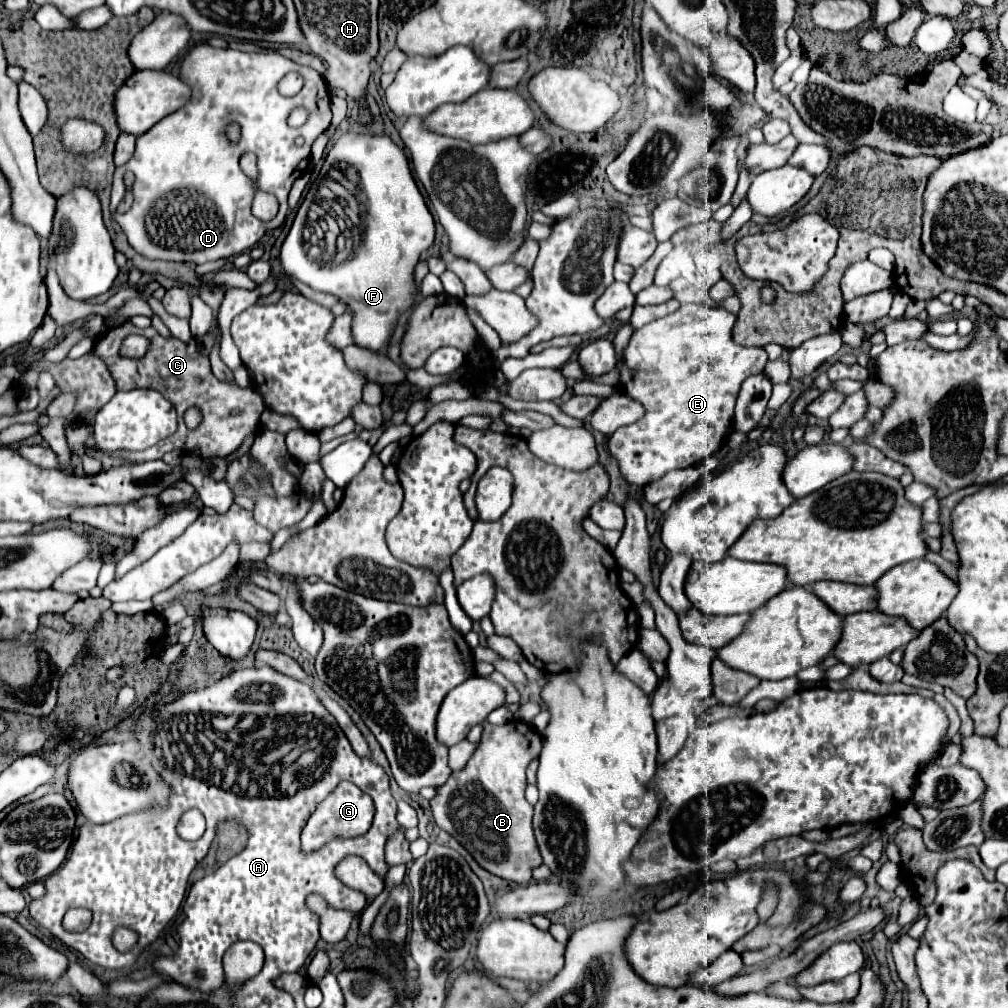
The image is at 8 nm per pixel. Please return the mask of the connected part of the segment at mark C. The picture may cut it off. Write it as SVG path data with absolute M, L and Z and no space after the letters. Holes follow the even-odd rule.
M125 322L123 326L111 328L101 340L97 340L93 350L95 350L95 354L101 354L101 358L107 362L107 366L117 382L117 390L155 388L175 404L175 410L179 414L179 430L171 438L165 438L163 442L155 444L153 448L147 448L145 452L115 454L115 458L121 458L127 462L147 462L147 460L159 460L169 450L193 450L195 446L201 448L201 454L233 454L235 450L241 448L241 444L245 442L247 436L251 436L259 430L259 414L265 408L259 394L255 394L251 388L229 386L221 380L217 380L211 374L209 358L203 358L199 354L195 340L191 344L183 344L177 338L165 340L159 336L159 332L155 328L139 330L131 322ZM129 334L145 336L151 342L149 350L143 358L133 360L133 358L123 358L119 354L119 348L121 348L125 336L129 336ZM213 394L221 394L221 396L213 396ZM191 406L197 406L201 410L201 416L203 416L197 430L187 428L185 420L183 420L185 412ZM233 408L241 408L241 414L233 416L231 414Z

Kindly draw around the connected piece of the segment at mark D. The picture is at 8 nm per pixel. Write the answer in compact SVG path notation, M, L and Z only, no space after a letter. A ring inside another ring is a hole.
M199 44L191 50L191 54L185 56L185 62L181 64L181 78L191 86L191 102L183 106L183 110L177 110L175 114L163 118L163 122L157 122L147 134L137 138L137 150L133 158L119 166L113 176L113 194L111 194L111 210L115 214L115 208L125 198L127 188L123 184L123 174L127 170L135 172L135 186L131 188L133 194L133 206L127 214L115 214L115 220L123 228L129 244L151 260L175 260L175 262L193 262L193 264L205 264L219 258L237 256L243 250L253 248L261 236L267 230L273 230L283 224L287 216L287 196L293 186L293 182L303 174L303 170L309 164L309 150L313 140L331 124L331 108L329 108L329 90L319 72L307 66L299 66L293 60L269 52L269 54L247 54L239 50L221 50L213 48L209 44ZM287 72L299 72L305 80L303 90L293 96L285 98L277 90L277 82ZM295 106L305 106L309 110L309 120L301 128L291 128L287 124L287 116ZM229 122L237 122L241 126L241 140L239 144L231 144L225 138L225 126ZM297 136L305 138L305 144L299 148L293 144ZM245 152L257 154L257 180L251 180L239 166L239 158ZM263 190L273 194L277 200L281 200L279 214L269 220L261 222L251 214L251 204L255 198L255 192ZM227 202L233 202L231 208L227 208ZM233 214L233 224L227 226L225 218Z

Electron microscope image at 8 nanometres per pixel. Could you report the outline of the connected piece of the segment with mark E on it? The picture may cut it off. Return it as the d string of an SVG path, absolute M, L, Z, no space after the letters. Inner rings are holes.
M685 304L673 314L659 318L641 330L635 330L629 346L625 350L623 362L619 362L621 370L621 382L619 390L635 398L645 406L645 416L637 424L623 426L615 430L609 436L609 450L619 462L619 470L625 476L629 484L645 486L647 482L653 482L661 478L669 470L687 468L695 462L701 462L709 458L717 448L725 444L727 428L733 424L733 408L735 398L739 394L739 388L745 378L759 374L765 368L767 354L765 350L745 348L735 344L733 340L733 326L737 322L737 316L723 310L723 308L709 308L705 304ZM691 426L709 426L713 432L709 432L709 438L705 440L705 450L695 448L695 432L687 432Z

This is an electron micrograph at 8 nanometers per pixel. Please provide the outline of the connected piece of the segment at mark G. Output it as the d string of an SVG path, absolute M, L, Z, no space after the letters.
M341 782L317 806L317 810L307 820L307 826L301 832L303 850L307 850L307 852L317 850L317 846L323 846L327 840L331 840L335 836L359 836L359 834L365 834L371 828L371 824L373 824L373 816L375 816L375 806L373 806L371 796L367 798L367 794L363 794L351 782Z

